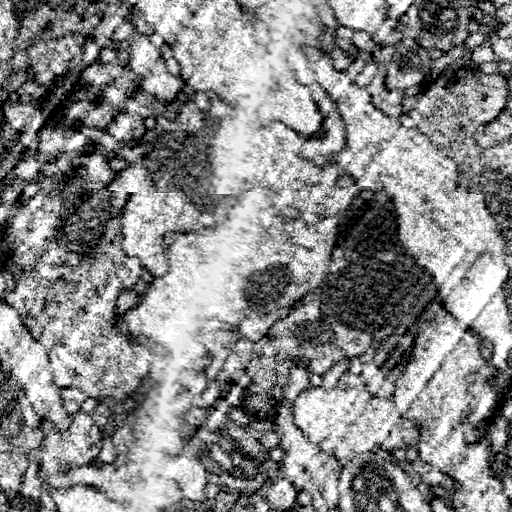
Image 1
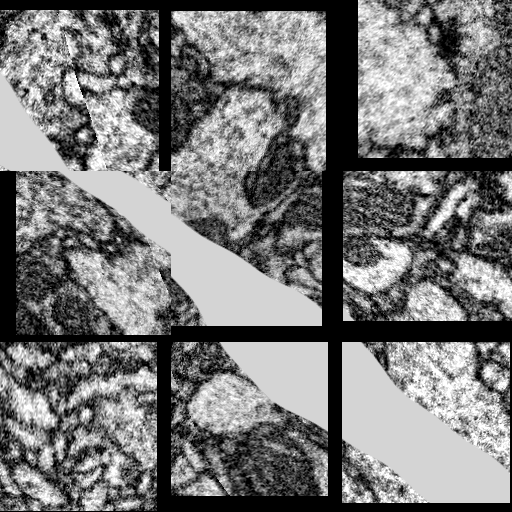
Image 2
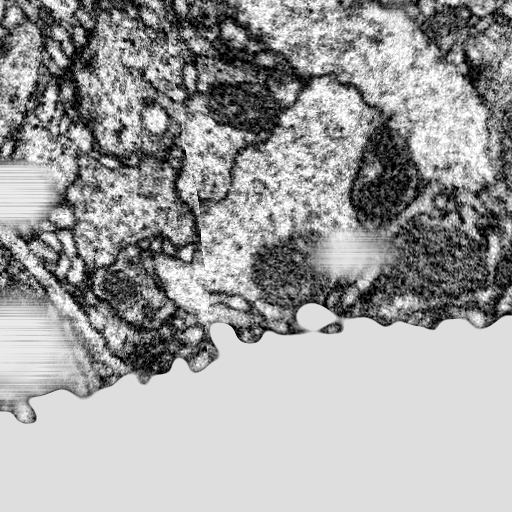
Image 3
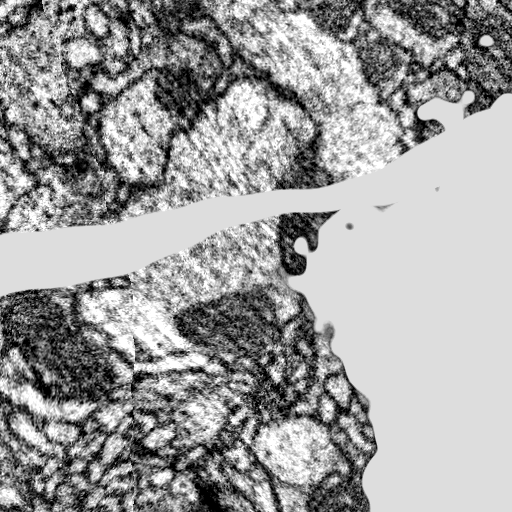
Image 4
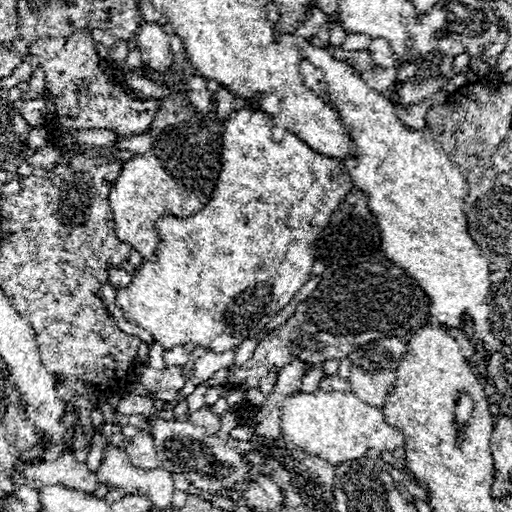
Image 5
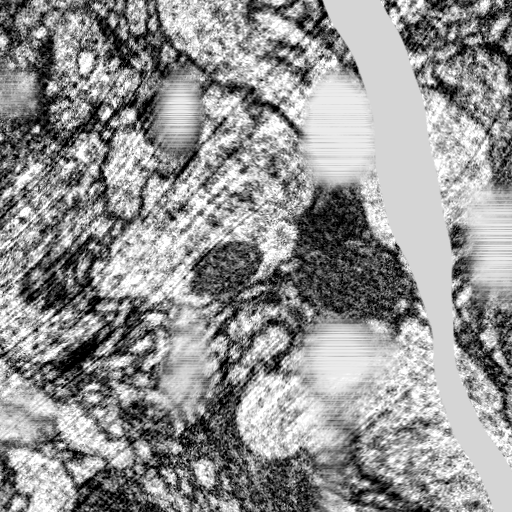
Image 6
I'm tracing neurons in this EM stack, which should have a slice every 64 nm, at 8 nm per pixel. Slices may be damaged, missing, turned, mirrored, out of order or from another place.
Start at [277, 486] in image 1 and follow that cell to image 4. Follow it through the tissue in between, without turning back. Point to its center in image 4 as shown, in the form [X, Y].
[236, 457]

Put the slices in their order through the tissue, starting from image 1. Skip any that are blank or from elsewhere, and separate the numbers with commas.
1, 5, 6, 3, 2, 4

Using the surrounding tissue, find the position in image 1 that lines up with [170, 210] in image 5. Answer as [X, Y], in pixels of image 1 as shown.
[181, 219]

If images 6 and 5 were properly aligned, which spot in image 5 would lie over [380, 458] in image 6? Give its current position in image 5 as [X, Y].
[418, 463]

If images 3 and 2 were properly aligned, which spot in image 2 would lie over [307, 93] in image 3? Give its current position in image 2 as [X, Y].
[218, 103]

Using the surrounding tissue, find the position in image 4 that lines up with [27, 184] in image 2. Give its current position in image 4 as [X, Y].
[50, 182]

